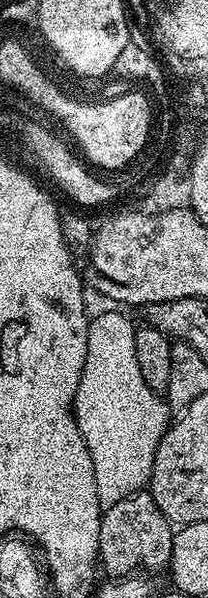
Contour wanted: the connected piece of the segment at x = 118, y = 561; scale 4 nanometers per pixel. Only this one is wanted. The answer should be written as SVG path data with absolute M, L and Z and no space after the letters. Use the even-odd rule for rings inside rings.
M148 490L115 502L115 506L102 511L99 522L99 564L104 575L109 578L132 576L140 573L140 568L164 573L171 562L174 531L174 525L162 514L159 506L155 506Z

